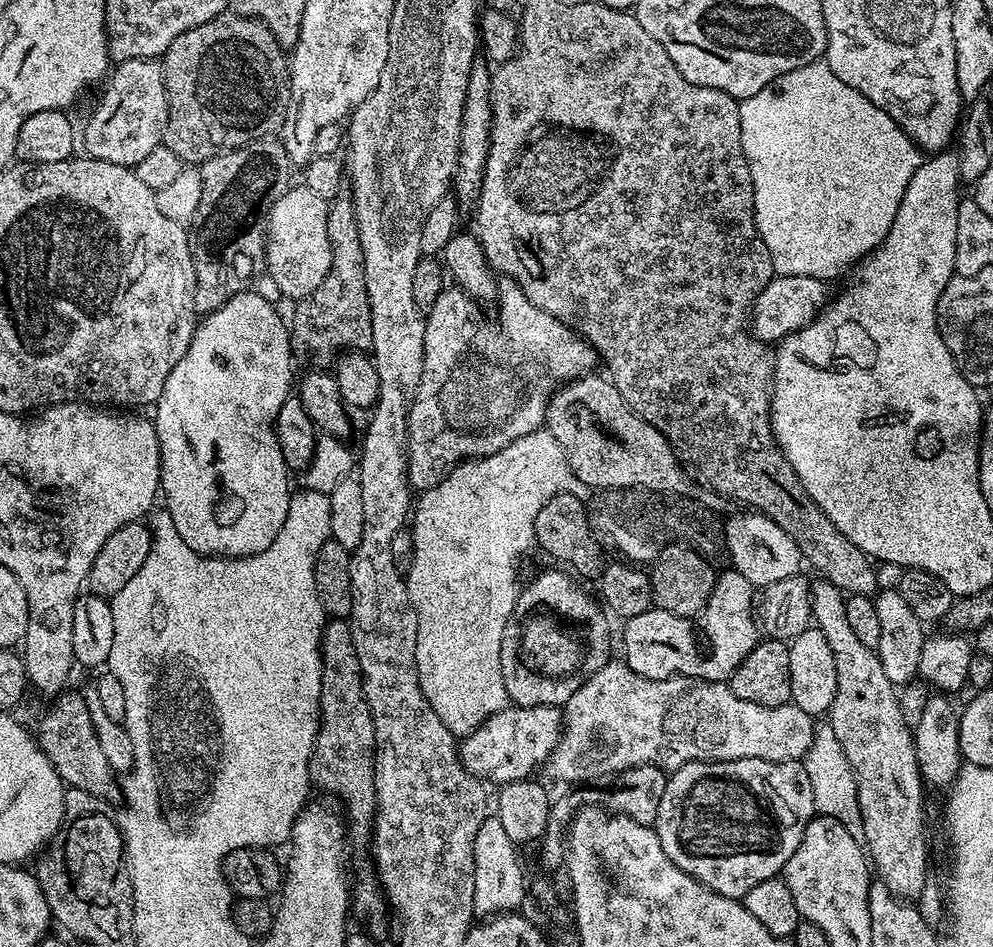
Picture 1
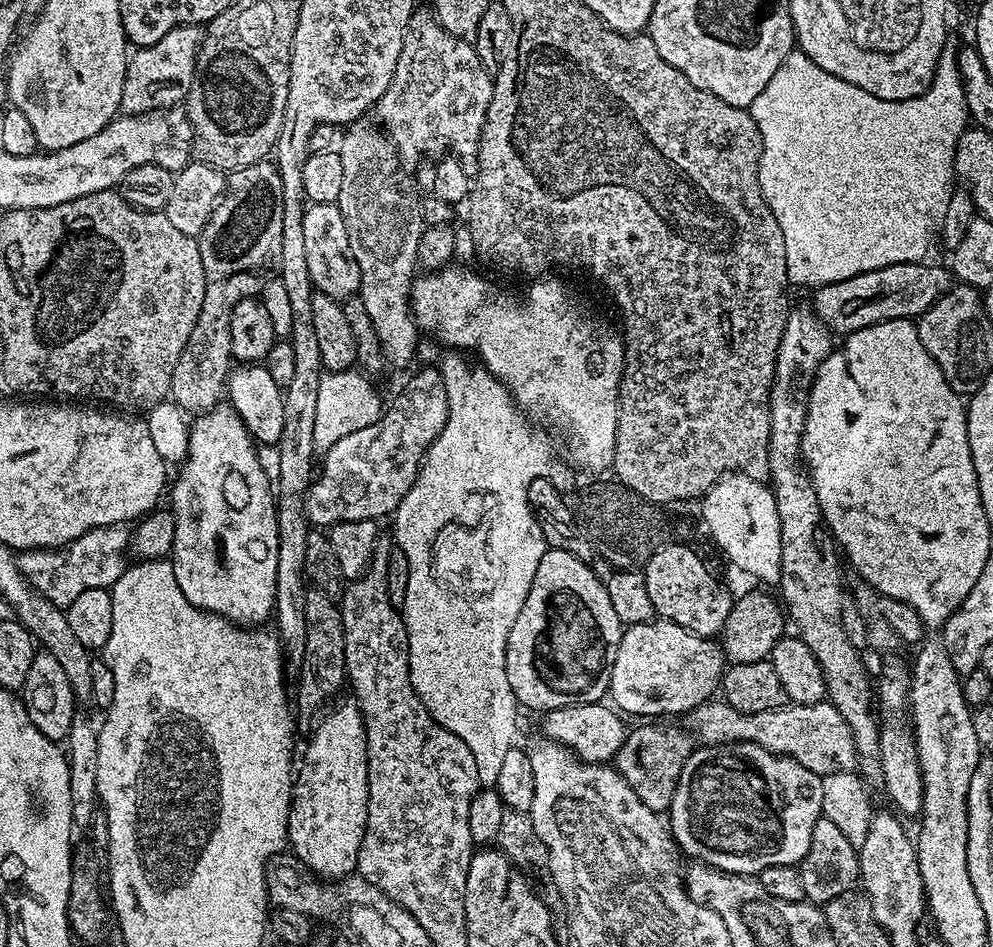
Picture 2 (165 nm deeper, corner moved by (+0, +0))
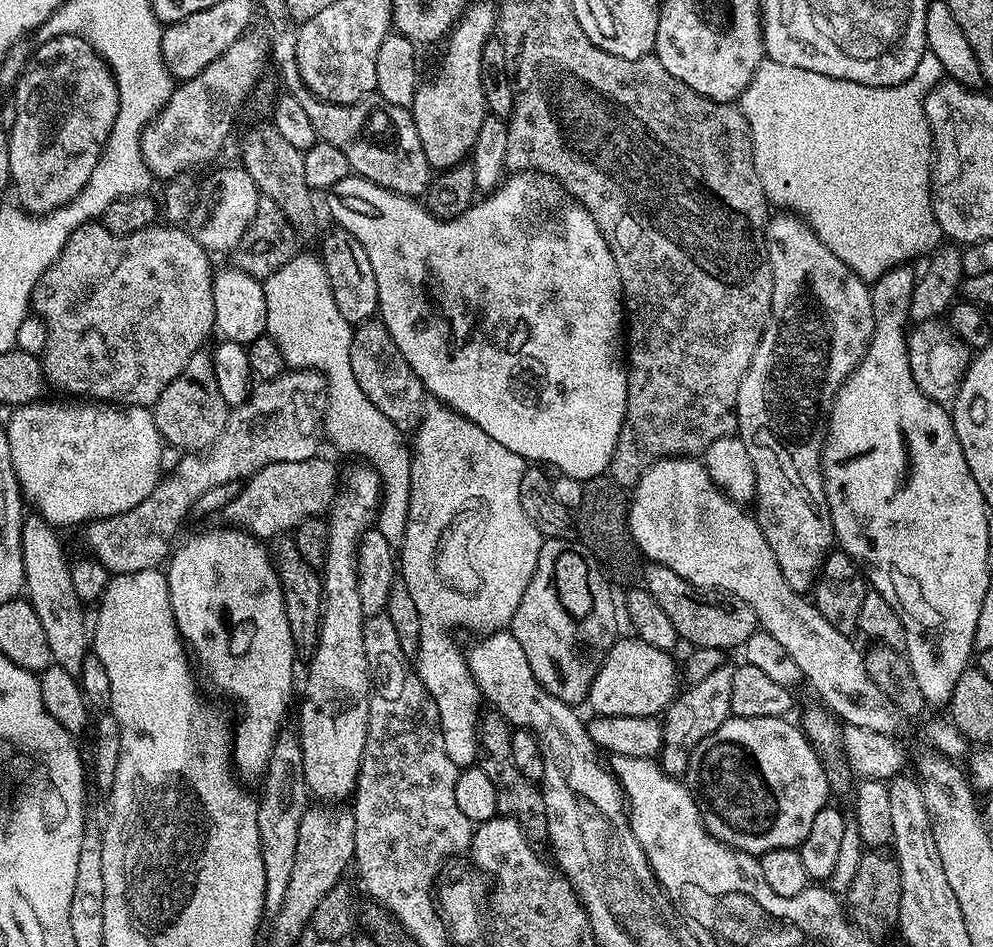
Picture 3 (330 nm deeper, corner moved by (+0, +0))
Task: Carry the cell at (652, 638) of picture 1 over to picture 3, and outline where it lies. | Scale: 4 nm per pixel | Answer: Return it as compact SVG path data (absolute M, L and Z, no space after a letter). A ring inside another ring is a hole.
M637 638L617 639L590 686L587 707L592 707L591 711L598 716L659 717L676 699L682 684L678 664L672 657L671 651L656 649Z

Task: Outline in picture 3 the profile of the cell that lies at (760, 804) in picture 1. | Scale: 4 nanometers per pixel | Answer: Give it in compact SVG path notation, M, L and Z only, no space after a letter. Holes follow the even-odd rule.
M731 715L722 726L718 726L718 730L714 730L714 734L702 738L690 754L686 783L700 806L706 830L718 838L718 842L757 858L770 850L799 849L806 834L810 834L814 814L826 807L830 799L825 761L812 748L803 729L790 721L782 716L742 718Z

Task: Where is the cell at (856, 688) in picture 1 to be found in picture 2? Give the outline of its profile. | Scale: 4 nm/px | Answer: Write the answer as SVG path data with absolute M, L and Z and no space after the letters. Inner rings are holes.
M793 307L789 311L782 342L778 346L772 389L768 391L768 474L778 506L782 534L782 574L778 596L791 623L792 620L796 623L795 635L806 642L806 646L810 646L810 654L814 654L814 658L818 658L818 666L822 666L824 691L838 714L842 714L842 718L846 720L846 726L850 726L859 767L875 773L880 759L880 724L876 720L870 684L868 688L868 672L860 657L863 656L861 649L850 646L850 638L846 638L846 630L842 630L842 602L846 599L842 576L840 580L842 556L824 522L816 491L800 455L808 391L812 389L812 381L821 362L834 351L832 340L833 333L816 317L811 307Z

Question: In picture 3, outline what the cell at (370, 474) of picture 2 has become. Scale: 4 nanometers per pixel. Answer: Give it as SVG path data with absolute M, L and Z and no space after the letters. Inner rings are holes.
M320 459L274 462L258 470L243 485L238 498L224 508L223 518L229 525L252 533L257 540L268 542L291 533L303 520L323 517L336 497L338 475L330 461Z

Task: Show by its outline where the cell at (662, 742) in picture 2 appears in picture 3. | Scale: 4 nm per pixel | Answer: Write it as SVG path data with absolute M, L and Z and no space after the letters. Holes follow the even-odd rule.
M720 667L708 678L692 687L685 687L676 699L668 705L662 716L664 725L664 745L660 748L658 763L667 776L683 777L688 771L690 754L702 738L714 734L722 722L732 715L730 706L730 686L734 682L734 671L731 667Z

